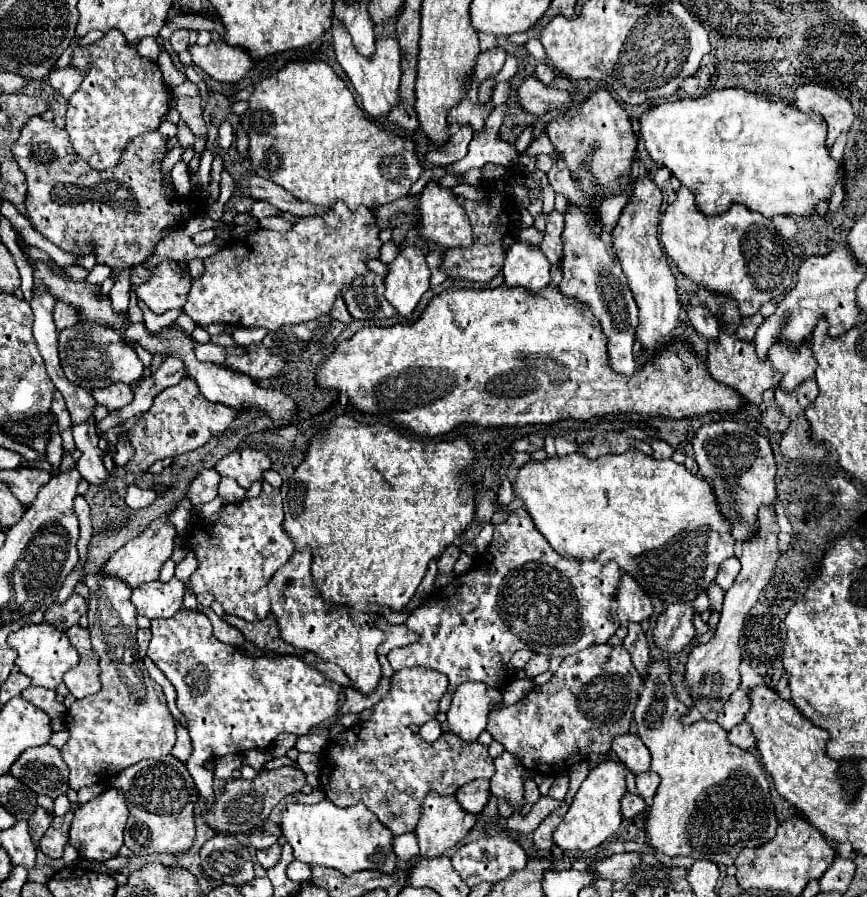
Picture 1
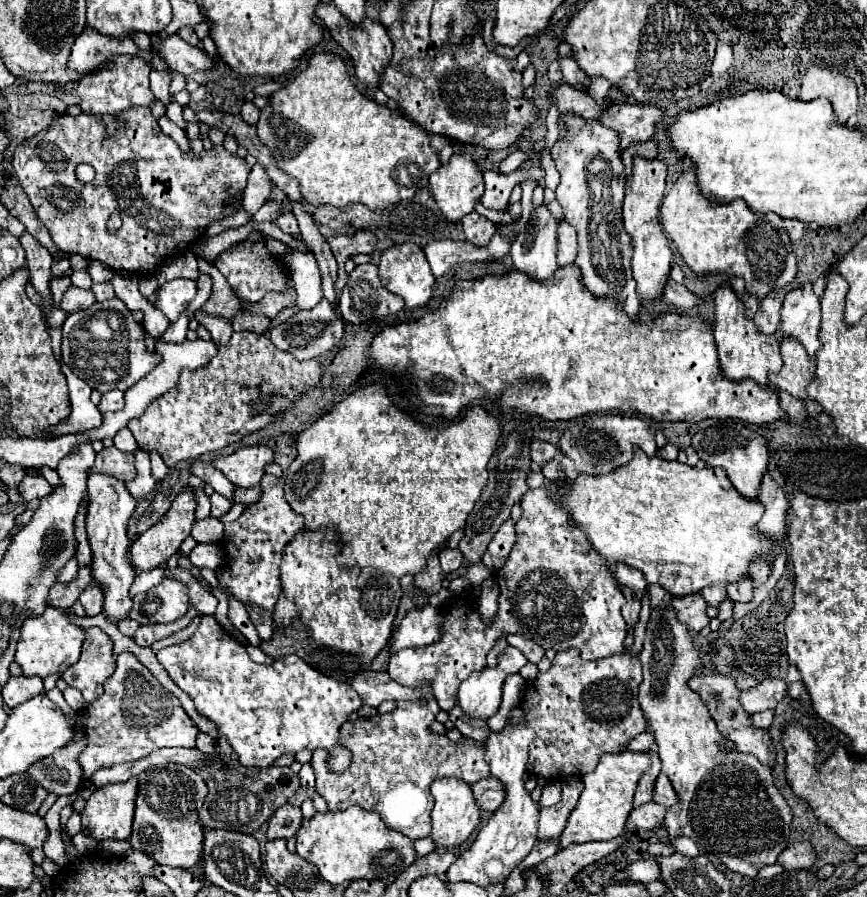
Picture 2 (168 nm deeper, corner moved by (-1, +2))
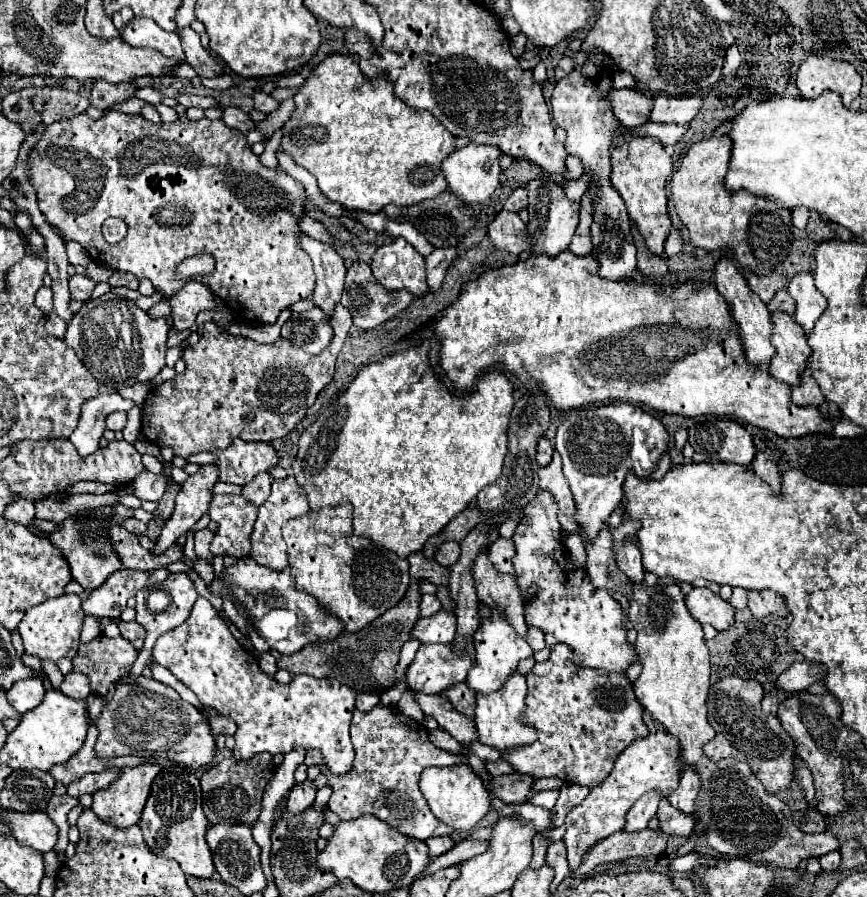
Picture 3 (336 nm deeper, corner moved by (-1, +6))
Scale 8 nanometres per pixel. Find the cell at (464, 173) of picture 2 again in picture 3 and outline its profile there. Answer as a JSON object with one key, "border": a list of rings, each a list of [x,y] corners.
{"border":[[[470,142],[468,146],[454,150],[444,162],[442,162],[442,174],[448,182],[448,190],[464,204],[478,204],[488,200],[494,190],[498,188],[500,180],[500,162],[498,156],[502,152],[496,146],[486,146],[486,144],[474,144]]]}

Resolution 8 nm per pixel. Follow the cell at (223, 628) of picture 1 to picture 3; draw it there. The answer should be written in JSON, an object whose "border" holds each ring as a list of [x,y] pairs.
{"border":[[[202,710],[202,714],[206,716],[206,720],[210,722],[210,730],[212,730],[212,734],[214,736],[218,736],[218,734],[234,734],[234,730],[236,730],[236,724],[234,724],[234,720],[230,720],[230,718],[224,718],[224,716],[220,716],[220,714],[210,714],[210,712],[204,712]]]}

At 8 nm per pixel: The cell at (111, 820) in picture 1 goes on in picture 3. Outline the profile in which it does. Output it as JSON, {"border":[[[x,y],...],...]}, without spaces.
{"border":[[[156,764],[122,768],[122,778],[94,794],[92,812],[114,828],[130,828],[138,822],[142,806],[150,792],[150,782],[162,770]]]}

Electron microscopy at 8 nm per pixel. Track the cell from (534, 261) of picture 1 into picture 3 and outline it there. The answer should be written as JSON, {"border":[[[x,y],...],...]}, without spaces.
{"border":[[[534,178],[532,182],[528,182],[526,190],[528,190],[528,214],[530,214],[526,228],[528,228],[530,238],[536,240],[530,254],[534,254],[534,256],[544,254],[544,256],[554,258],[560,252],[564,252],[568,248],[568,244],[572,242],[574,230],[578,226],[580,206],[576,202],[570,202],[564,196],[564,190],[560,186],[556,186],[554,180],[550,180],[550,178]]]}

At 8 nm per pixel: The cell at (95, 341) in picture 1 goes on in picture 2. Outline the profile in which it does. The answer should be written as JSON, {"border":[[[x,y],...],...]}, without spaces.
{"border":[[[118,298],[96,302],[94,306],[74,312],[62,324],[62,358],[72,372],[90,388],[110,392],[112,388],[128,390],[158,366],[158,354],[146,348],[146,330],[136,322],[126,304]]]}

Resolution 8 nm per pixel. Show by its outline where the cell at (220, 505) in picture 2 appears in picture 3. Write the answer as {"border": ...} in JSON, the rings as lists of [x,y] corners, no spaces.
{"border":[[[218,494],[212,496],[208,514],[214,522],[218,522],[218,530],[210,544],[210,552],[214,556],[248,556],[248,536],[254,528],[258,506],[250,504],[248,500],[236,494]]]}

